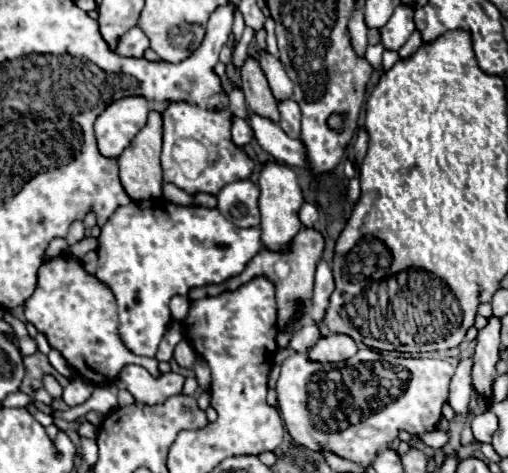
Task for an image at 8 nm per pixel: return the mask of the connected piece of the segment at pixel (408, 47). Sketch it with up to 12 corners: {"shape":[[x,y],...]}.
{"shape":[[419,30],[411,34],[407,44],[399,50],[401,58],[411,54],[421,46]]}

